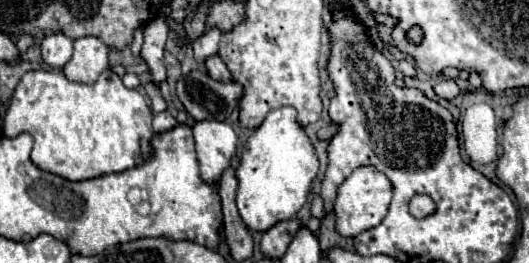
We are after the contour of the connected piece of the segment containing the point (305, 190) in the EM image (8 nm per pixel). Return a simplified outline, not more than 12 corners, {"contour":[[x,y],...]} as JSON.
{"contour":[[292,106],[270,110],[236,168],[244,224],[308,202],[320,164]]}

